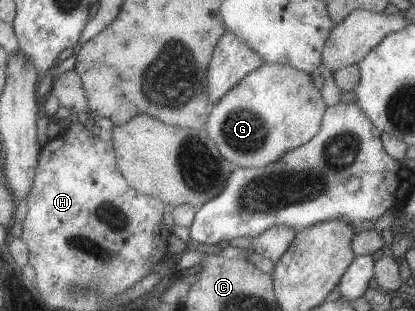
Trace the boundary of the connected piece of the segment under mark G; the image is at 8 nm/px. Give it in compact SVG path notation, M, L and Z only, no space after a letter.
M265 62L221 96L205 119L203 130L227 162L239 168L261 168L317 134L326 109L319 91L313 86L311 74Z

